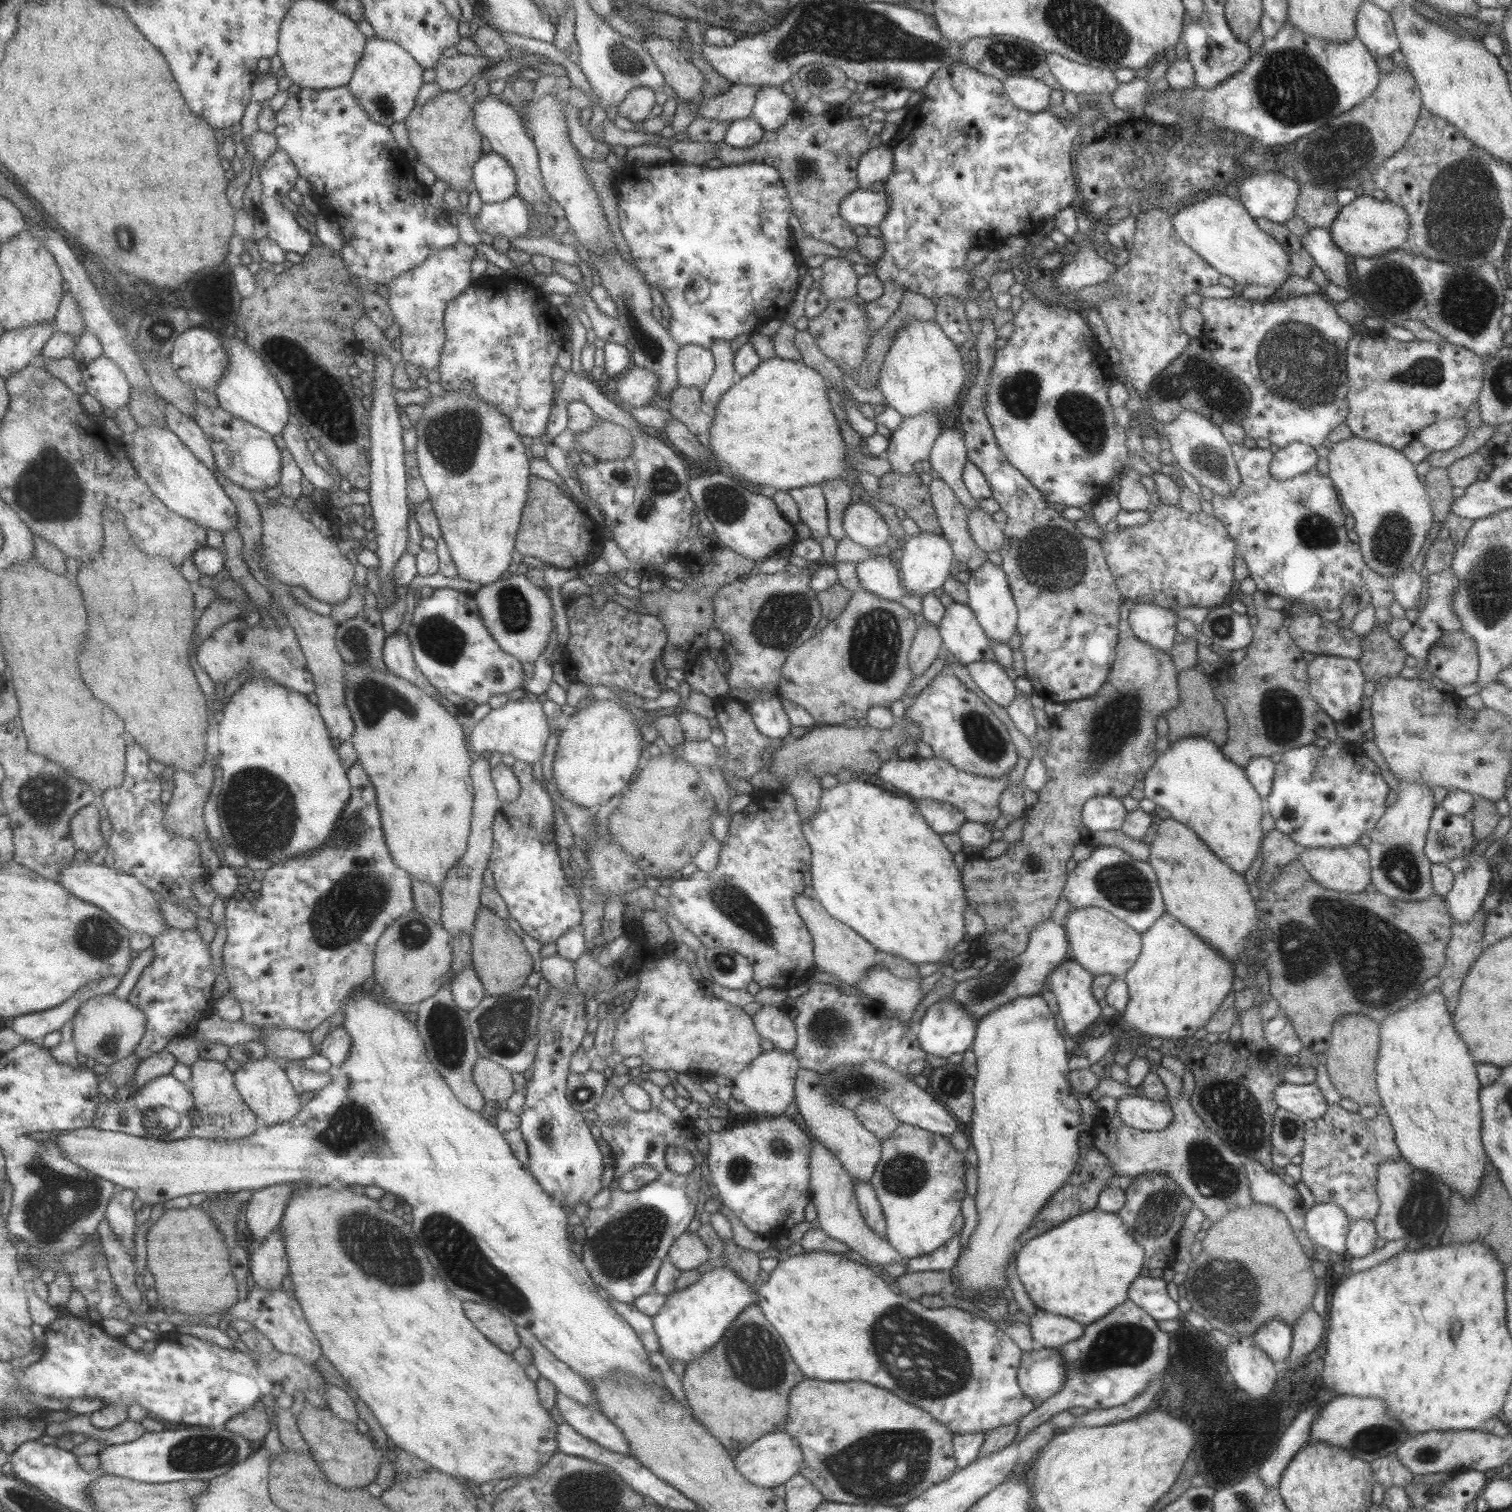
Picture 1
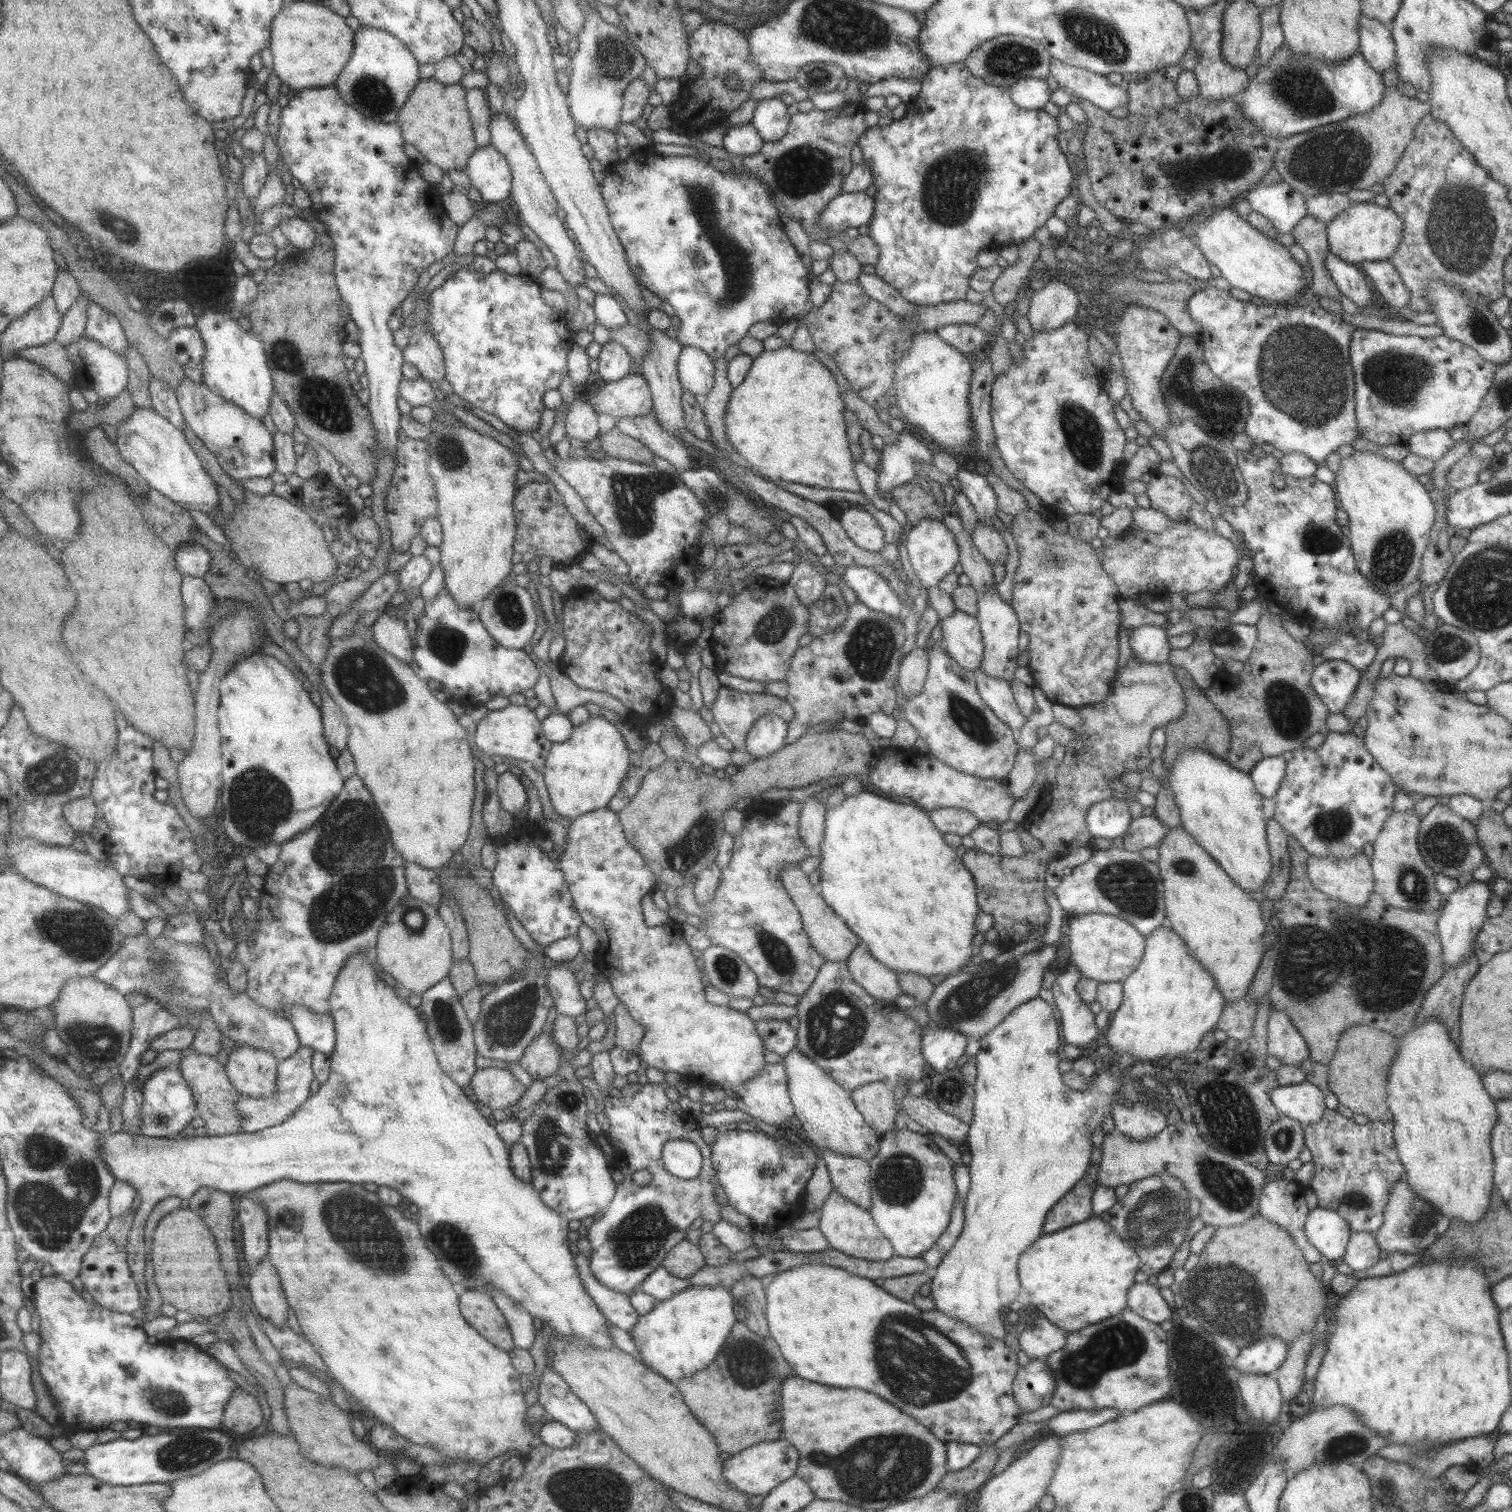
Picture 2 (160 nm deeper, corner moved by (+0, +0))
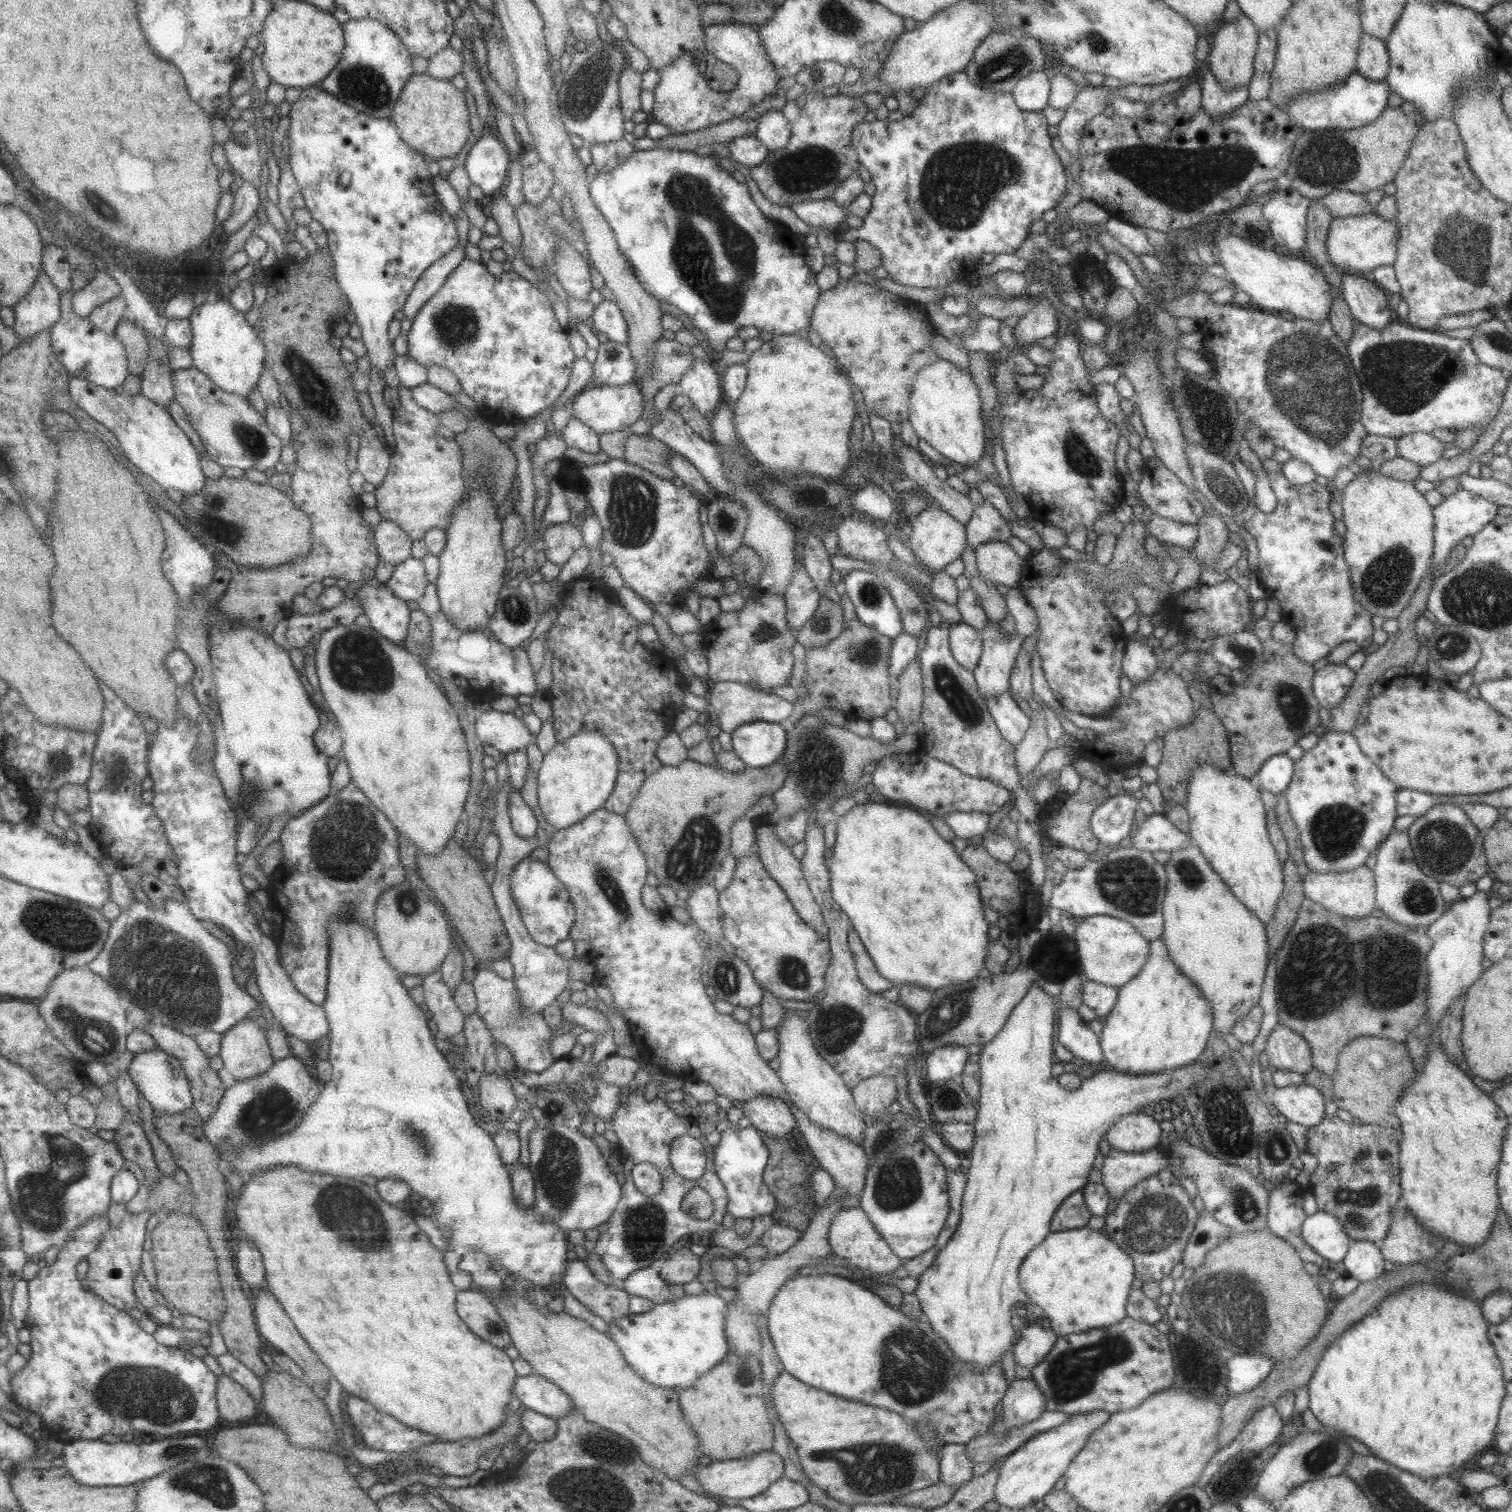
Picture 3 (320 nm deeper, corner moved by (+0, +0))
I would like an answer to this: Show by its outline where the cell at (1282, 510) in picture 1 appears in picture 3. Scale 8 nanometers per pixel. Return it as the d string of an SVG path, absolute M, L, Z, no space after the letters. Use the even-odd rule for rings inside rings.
M1237 459L1233 461L1233 468L1236 472L1236 475L1238 476L1238 479L1242 482L1242 487L1245 489L1245 492L1248 496L1248 505L1243 512L1240 512L1239 514L1236 514L1233 516L1234 522L1239 526L1244 528L1247 532L1250 533L1250 535L1254 538L1254 541L1256 542L1256 547L1258 550L1258 565L1255 569L1255 574L1257 578L1260 580L1260 582L1263 584L1267 596L1273 596L1277 602L1280 604L1280 610L1281 615L1283 616L1283 620L1287 621L1291 627L1294 627L1294 630L1296 632L1296 635L1294 637L1294 641L1292 643L1292 650L1293 655L1297 657L1297 659L1305 662L1305 664L1313 665L1313 663L1320 658L1327 658L1327 656L1330 654L1331 650L1338 645L1341 644L1341 642L1355 642L1357 646L1361 647L1361 651L1365 651L1369 646L1371 646L1372 643L1372 634L1373 634L1373 627L1371 627L1371 614L1368 612L1365 612L1361 605L1358 604L1358 602L1352 597L1353 591L1351 588L1351 583L1349 580L1349 569L1348 566L1346 566L1343 556L1343 539L1342 535L1337 534L1334 529L1334 518L1333 515L1331 515L1331 512L1329 511L1329 508L1327 507L1327 502L1331 500L1329 497L1329 493L1325 489L1324 486L1318 485L1314 480L1311 481L1309 484L1303 484L1301 486L1297 486L1295 484L1291 484L1283 475L1282 473L1266 473L1268 476L1270 487L1272 488L1272 491L1274 492L1274 496L1276 497L1276 505L1273 507L1272 511L1269 511L1268 513L1261 512L1254 503L1254 474L1247 470L1247 467L1241 462L1240 459Z

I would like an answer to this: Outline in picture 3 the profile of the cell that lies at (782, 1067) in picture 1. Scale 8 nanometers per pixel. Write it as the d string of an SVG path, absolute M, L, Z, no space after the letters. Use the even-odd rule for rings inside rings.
M758 1096L741 1105L743 1116L749 1119L751 1127L757 1132L765 1132L771 1139L783 1139L796 1128L796 1120L789 1107L778 1098Z

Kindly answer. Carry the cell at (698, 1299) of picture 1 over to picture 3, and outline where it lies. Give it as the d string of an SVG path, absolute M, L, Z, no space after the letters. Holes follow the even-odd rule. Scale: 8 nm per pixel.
M708 1289L705 1294L700 1294L699 1296L684 1296L683 1298L678 1298L673 1302L663 1302L661 1304L654 1304L651 1310L644 1312L643 1314L633 1314L629 1313L623 1315L618 1319L613 1319L611 1322L608 1322L607 1325L607 1336L615 1342L618 1346L618 1349L621 1351L623 1358L627 1361L627 1364L630 1368L633 1369L633 1372L642 1380L647 1381L649 1384L655 1385L657 1388L669 1388L673 1391L679 1391L689 1388L699 1378L702 1374L705 1374L710 1368L713 1368L727 1353L728 1346L725 1340L725 1335L723 1332L726 1313L726 1301L723 1300L720 1296L713 1294Z

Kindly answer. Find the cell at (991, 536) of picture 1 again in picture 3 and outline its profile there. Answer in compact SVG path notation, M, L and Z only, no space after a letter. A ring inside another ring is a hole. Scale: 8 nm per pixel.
M986 542L974 548L976 572L990 584L1019 588L1025 558L1019 557L1006 542Z

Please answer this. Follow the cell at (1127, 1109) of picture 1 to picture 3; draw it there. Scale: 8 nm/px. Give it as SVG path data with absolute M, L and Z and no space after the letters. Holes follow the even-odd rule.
M1126 1114L1116 1120L1104 1135L1109 1147L1125 1153L1141 1153L1160 1144L1162 1132L1147 1114Z

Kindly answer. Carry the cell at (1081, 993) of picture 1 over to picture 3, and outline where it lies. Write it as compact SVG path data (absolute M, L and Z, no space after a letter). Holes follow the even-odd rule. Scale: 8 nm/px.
M1056 1005L1058 1008L1057 1042L1065 1047L1072 1056L1084 1060L1091 1066L1103 1067L1102 1050L1099 1039L1089 1029L1087 1021L1083 1021L1075 1008Z

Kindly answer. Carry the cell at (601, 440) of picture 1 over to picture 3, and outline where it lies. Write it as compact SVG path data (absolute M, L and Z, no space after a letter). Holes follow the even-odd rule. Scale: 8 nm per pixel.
M633 433L627 437L624 446L625 450L623 460L625 462L644 468L645 470L648 470L649 472L652 472L663 479L666 478L670 481L674 479L674 472L671 470L669 460L667 460L670 449L667 448L667 445L664 442L653 438L648 434L637 435Z

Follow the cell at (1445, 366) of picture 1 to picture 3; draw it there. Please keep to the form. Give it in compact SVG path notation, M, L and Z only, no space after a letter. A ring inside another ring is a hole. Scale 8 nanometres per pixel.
M1399 319L1381 330L1359 324L1354 327L1346 349L1362 392L1360 421L1366 433L1375 436L1399 438L1409 433L1431 433L1433 428L1447 428L1452 432L1468 428L1484 430L1500 409L1508 387L1509 378L1498 368L1479 362L1467 339L1413 328Z

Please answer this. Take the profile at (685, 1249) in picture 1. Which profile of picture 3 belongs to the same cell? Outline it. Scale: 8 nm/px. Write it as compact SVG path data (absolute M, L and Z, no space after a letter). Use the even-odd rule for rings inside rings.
M684 1245L675 1253L665 1256L658 1271L659 1278L669 1284L691 1282L697 1278L700 1269L699 1257L689 1251L688 1245Z

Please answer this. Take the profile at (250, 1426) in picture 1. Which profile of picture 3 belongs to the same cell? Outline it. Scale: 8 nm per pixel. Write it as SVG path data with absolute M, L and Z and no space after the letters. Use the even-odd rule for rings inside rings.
M223 1373L217 1375L216 1399L223 1420L235 1422L251 1418L255 1414L257 1400Z

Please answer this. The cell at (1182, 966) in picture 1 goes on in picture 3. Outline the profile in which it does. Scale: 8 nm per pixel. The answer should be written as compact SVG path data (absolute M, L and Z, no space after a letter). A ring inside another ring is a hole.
M1161 939L1149 941L1149 954L1145 964L1141 967L1141 970L1123 986L1118 989L1116 1004L1109 1011L1109 1014L1101 1019L1102 1030L1100 1033L1100 1047L1102 1050L1103 1067L1108 1067L1112 1070L1120 1072L1121 1074L1127 1075L1150 1075L1153 1072L1161 1072L1161 1070L1167 1070L1167 1068L1177 1068L1177 1066L1183 1066L1183 1064L1189 1064L1194 1062L1205 1048L1208 1036L1213 1032L1212 1028L1212 1012L1209 1004L1204 999L1204 996L1184 974L1181 974L1177 967L1171 962L1167 949Z

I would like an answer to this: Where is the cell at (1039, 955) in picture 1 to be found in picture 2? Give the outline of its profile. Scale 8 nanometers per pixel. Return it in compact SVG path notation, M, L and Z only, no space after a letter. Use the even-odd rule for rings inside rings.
M1041 943L1035 950L1017 957L1012 962L978 972L955 972L947 975L934 986L930 998L925 1002L929 1021L924 1027L947 1026L969 1039L981 1038L993 1030L1011 1010L1038 996L1043 972L1048 964L1055 960L1055 949L1056 944Z

